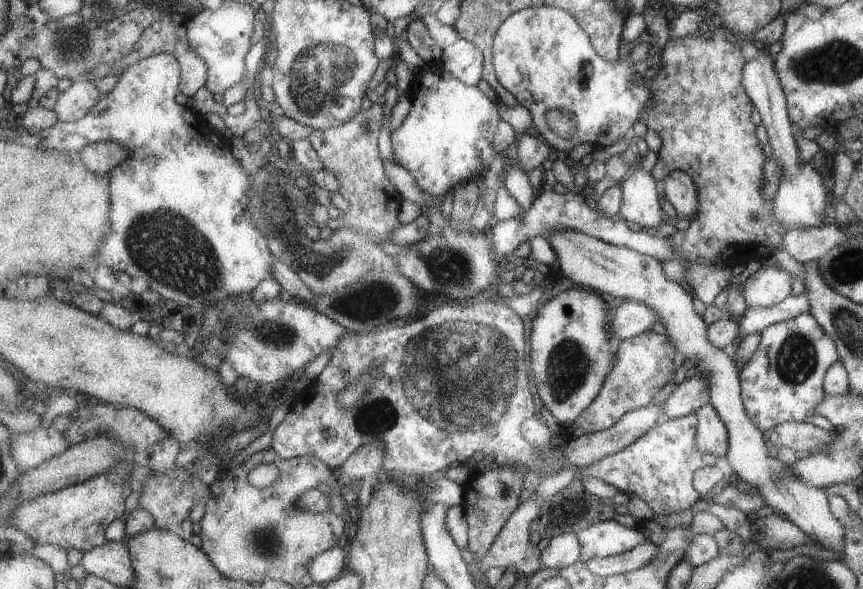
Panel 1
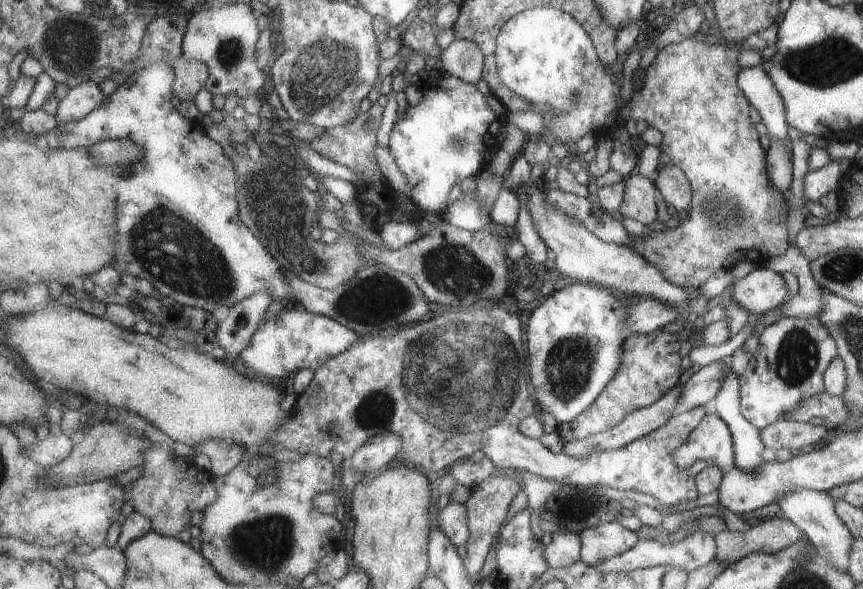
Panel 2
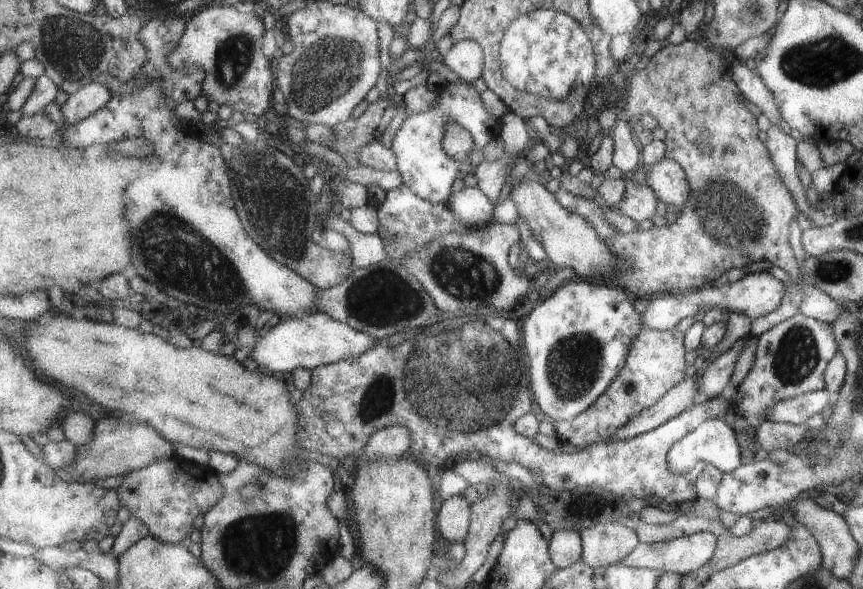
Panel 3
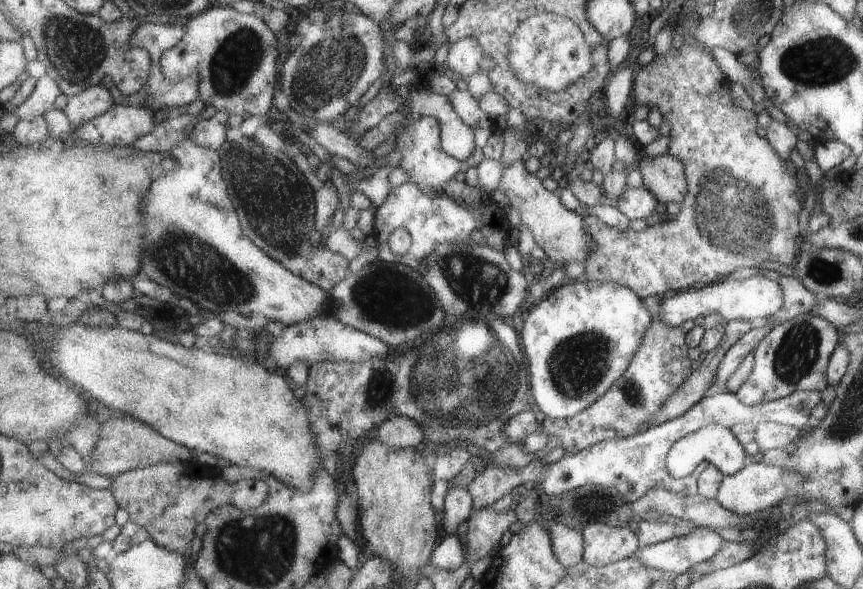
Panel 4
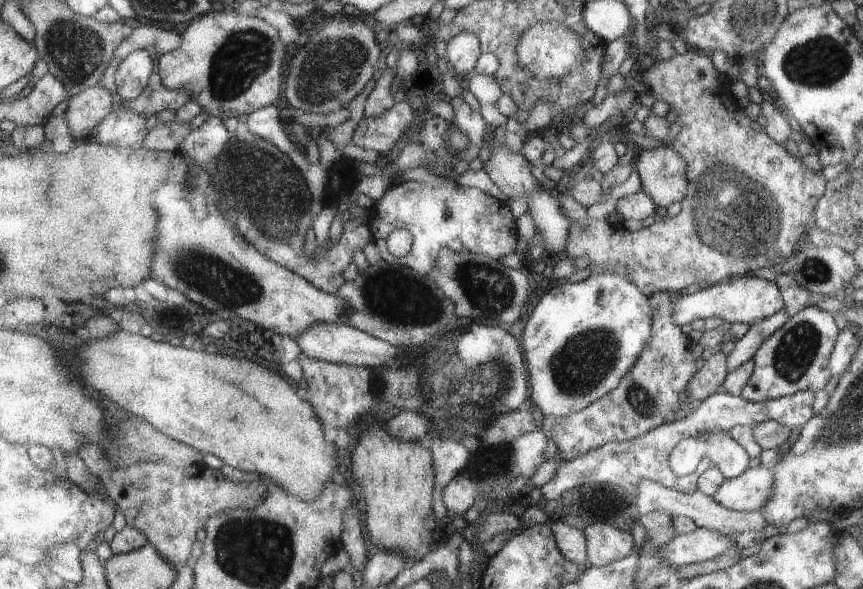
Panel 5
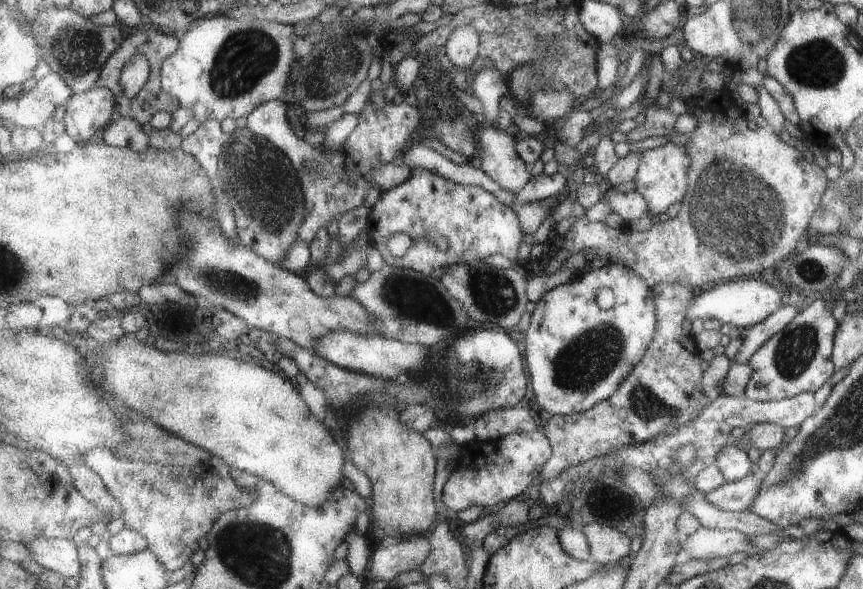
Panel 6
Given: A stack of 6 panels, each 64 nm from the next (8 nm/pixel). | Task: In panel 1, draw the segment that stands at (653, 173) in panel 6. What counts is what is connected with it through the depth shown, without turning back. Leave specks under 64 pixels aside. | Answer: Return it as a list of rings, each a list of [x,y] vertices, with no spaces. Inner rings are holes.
[[[671,172],[667,178],[661,180],[661,194],[671,206],[677,210],[679,218],[693,220],[699,212],[699,190],[697,182],[689,172]]]

